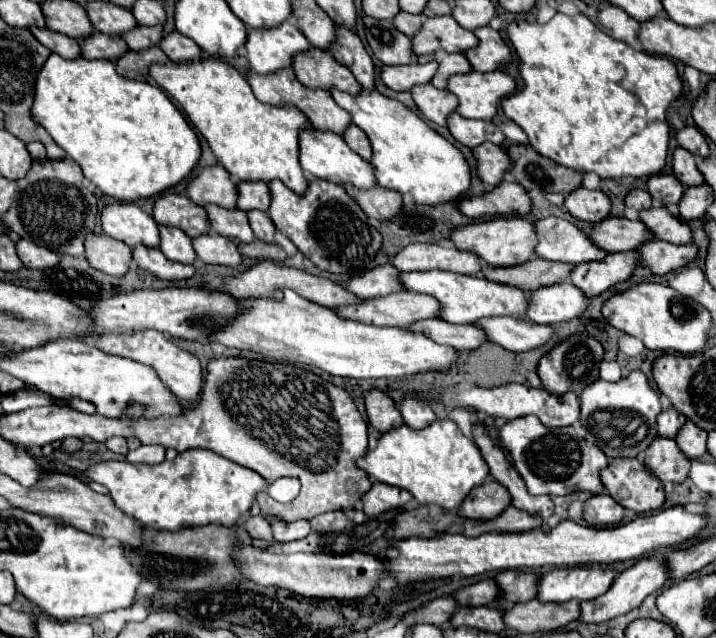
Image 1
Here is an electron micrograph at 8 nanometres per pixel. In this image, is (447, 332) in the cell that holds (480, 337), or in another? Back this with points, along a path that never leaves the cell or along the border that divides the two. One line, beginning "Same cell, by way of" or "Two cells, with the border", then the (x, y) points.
Same cell, by way of (464, 332)

